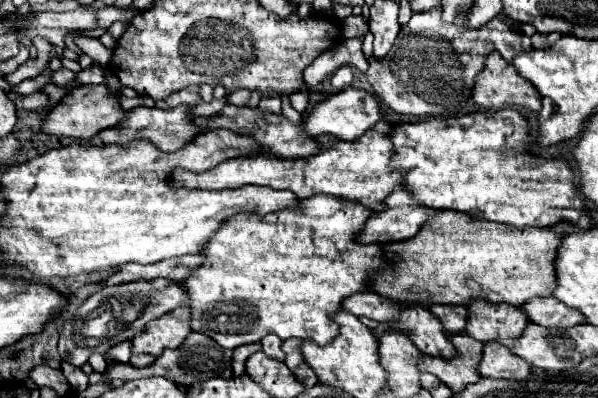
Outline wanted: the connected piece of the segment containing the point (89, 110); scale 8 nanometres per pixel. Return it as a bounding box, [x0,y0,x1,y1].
[43,86,125,140]

